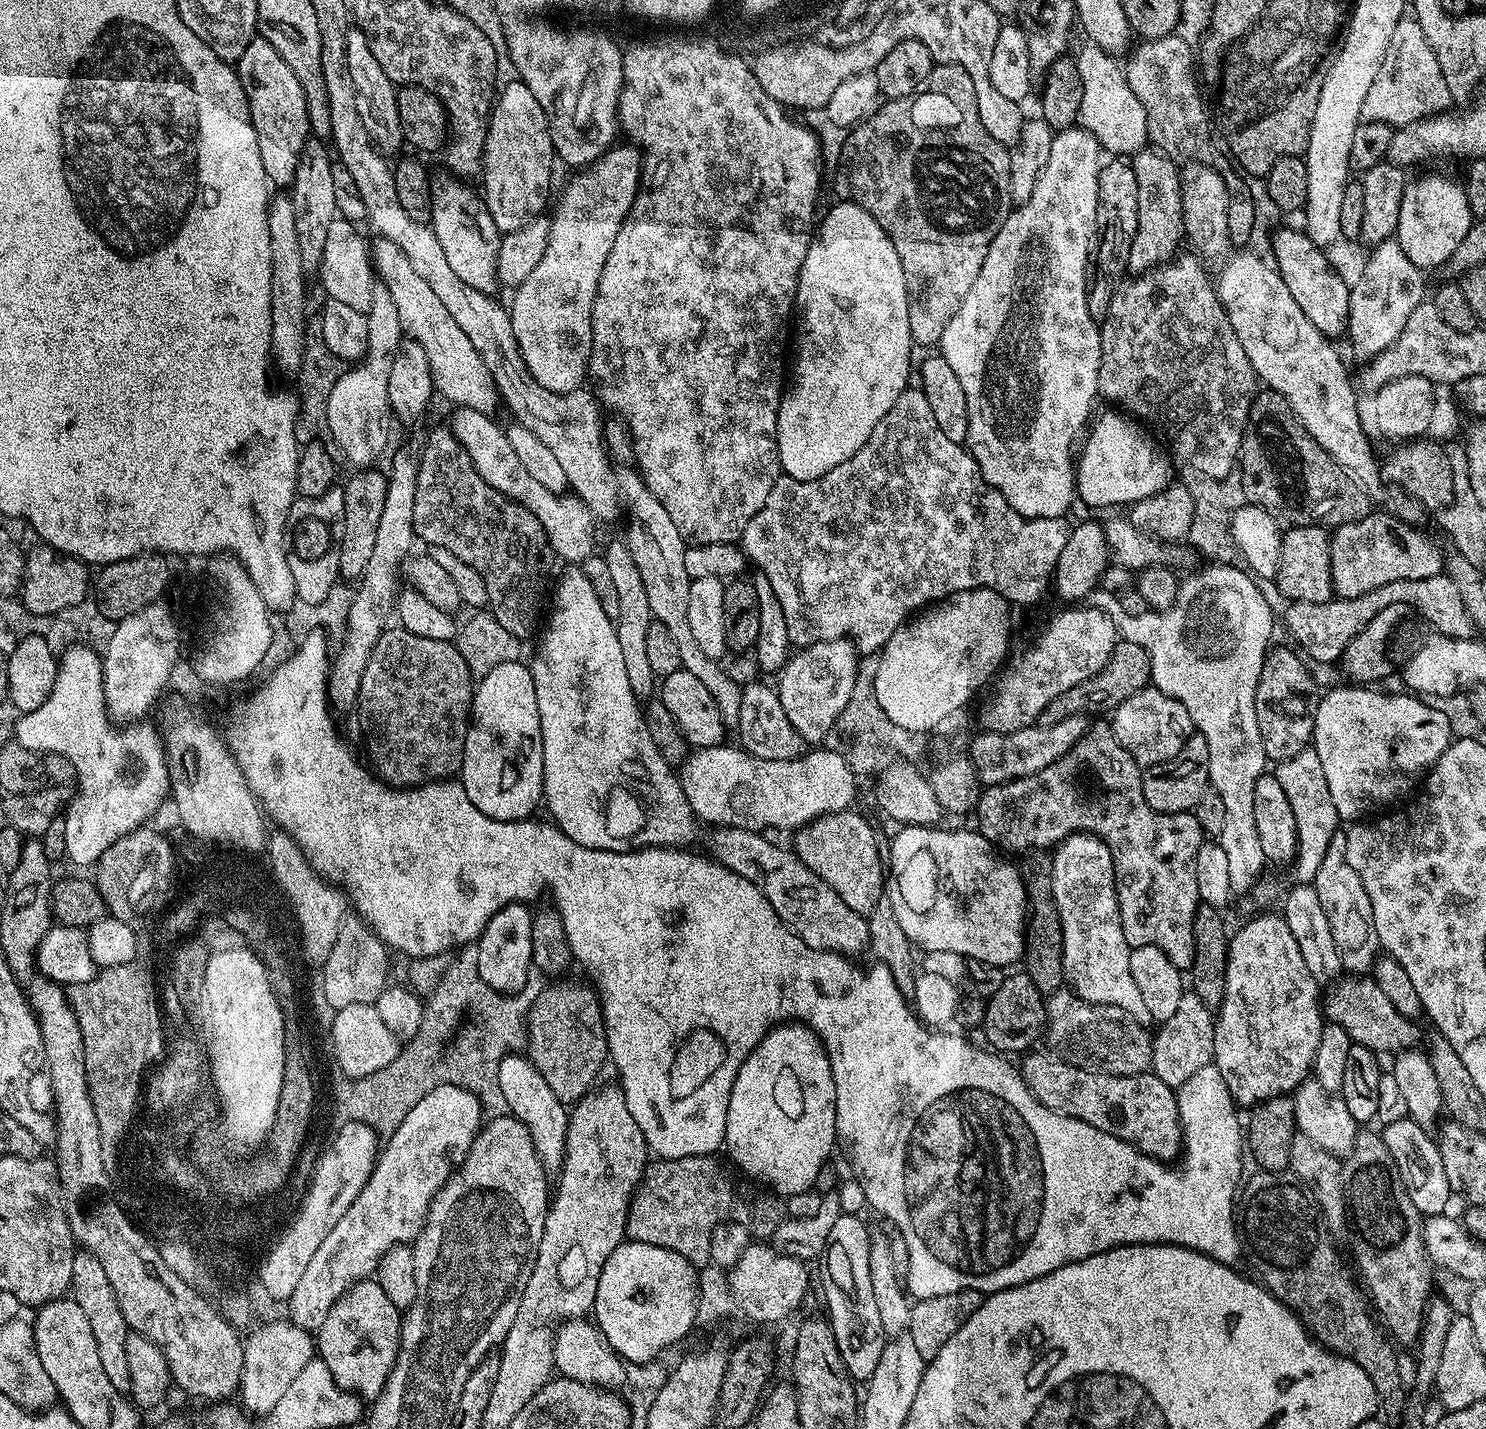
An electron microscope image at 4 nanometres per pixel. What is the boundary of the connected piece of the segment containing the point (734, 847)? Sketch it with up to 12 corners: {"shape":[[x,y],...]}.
{"shape":[[717,827],[716,863],[754,882],[806,946],[869,947],[850,910],[791,847]]}

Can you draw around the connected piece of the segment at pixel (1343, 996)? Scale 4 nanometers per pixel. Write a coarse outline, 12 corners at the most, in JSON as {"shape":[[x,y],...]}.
{"shape":[[1371,975],[1323,993],[1325,1021],[1377,1054],[1421,1047]]}

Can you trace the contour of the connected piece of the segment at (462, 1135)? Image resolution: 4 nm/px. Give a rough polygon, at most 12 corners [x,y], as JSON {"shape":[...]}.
{"shape":[[438,1084],[376,1157],[286,1301],[307,1332],[411,1245],[482,1127]]}

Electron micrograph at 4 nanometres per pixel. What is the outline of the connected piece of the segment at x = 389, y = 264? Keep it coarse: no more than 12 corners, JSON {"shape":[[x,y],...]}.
{"shape":[[370,244],[405,337],[425,350],[435,391],[495,413],[482,354],[399,246]]}

